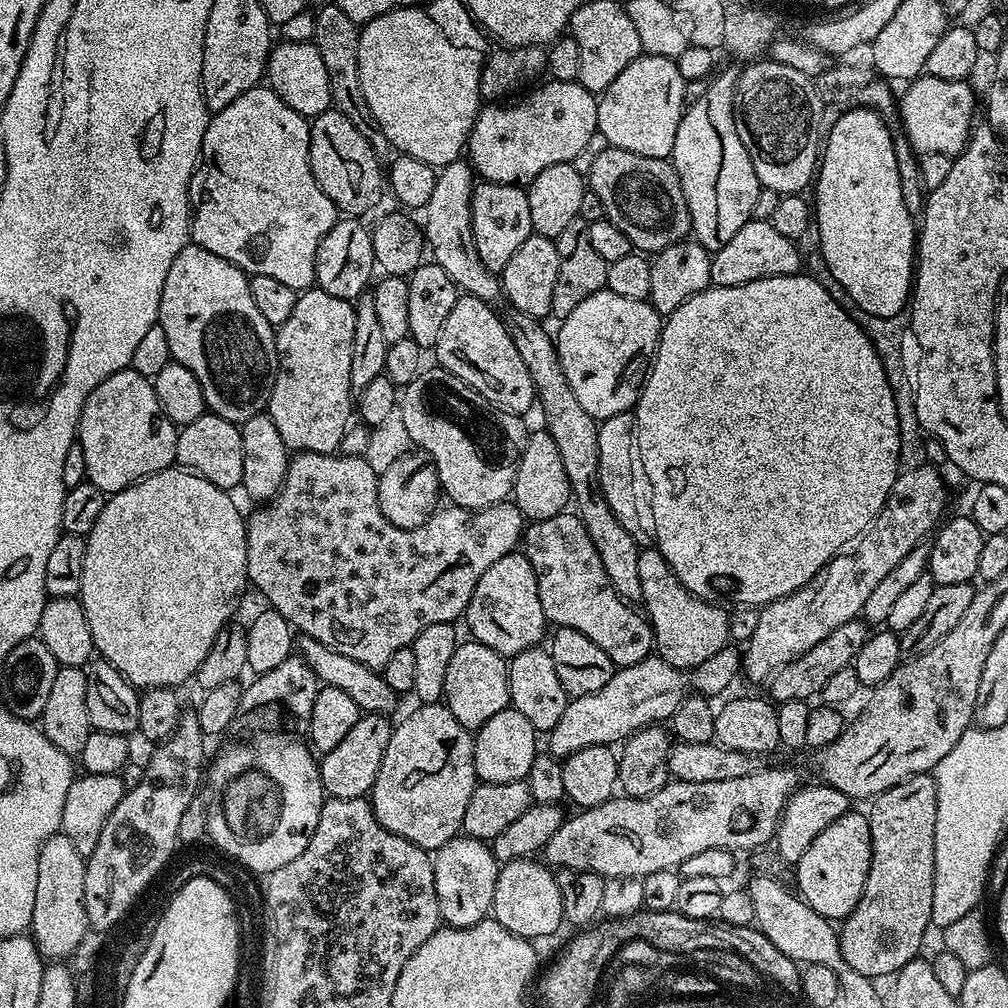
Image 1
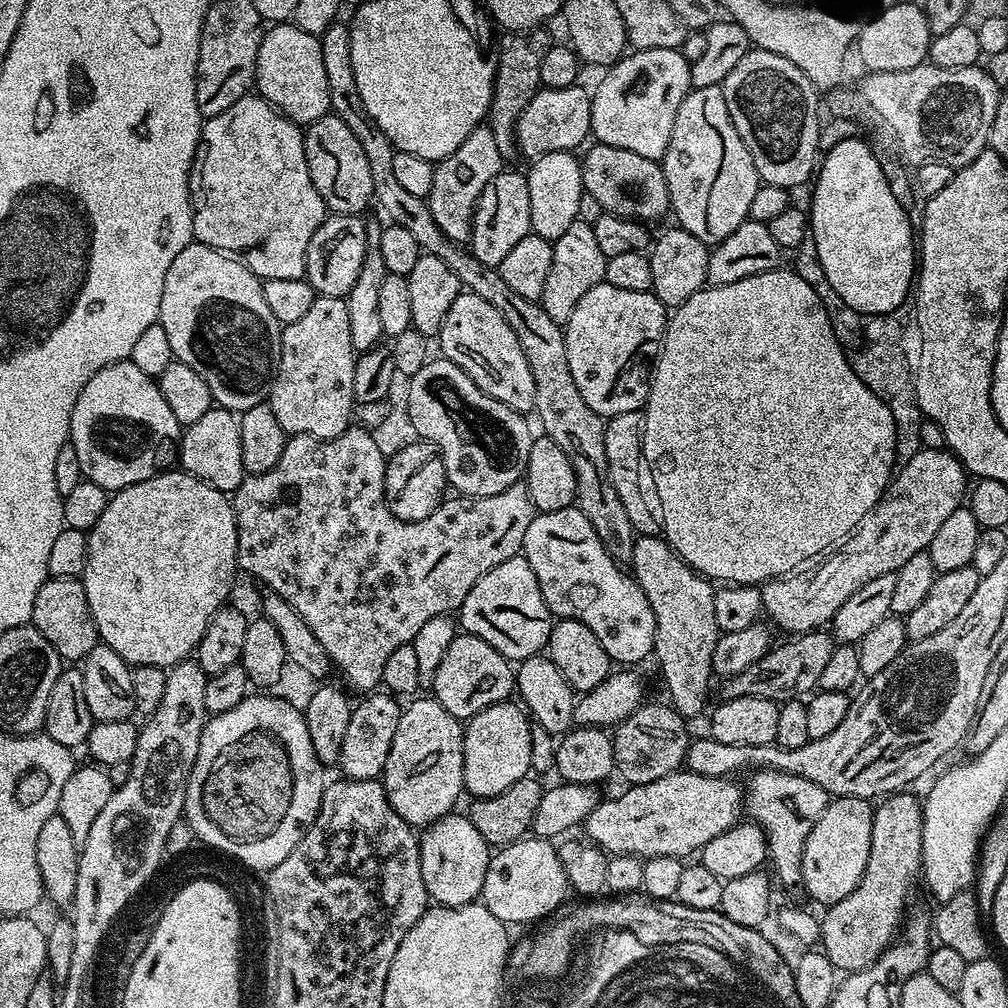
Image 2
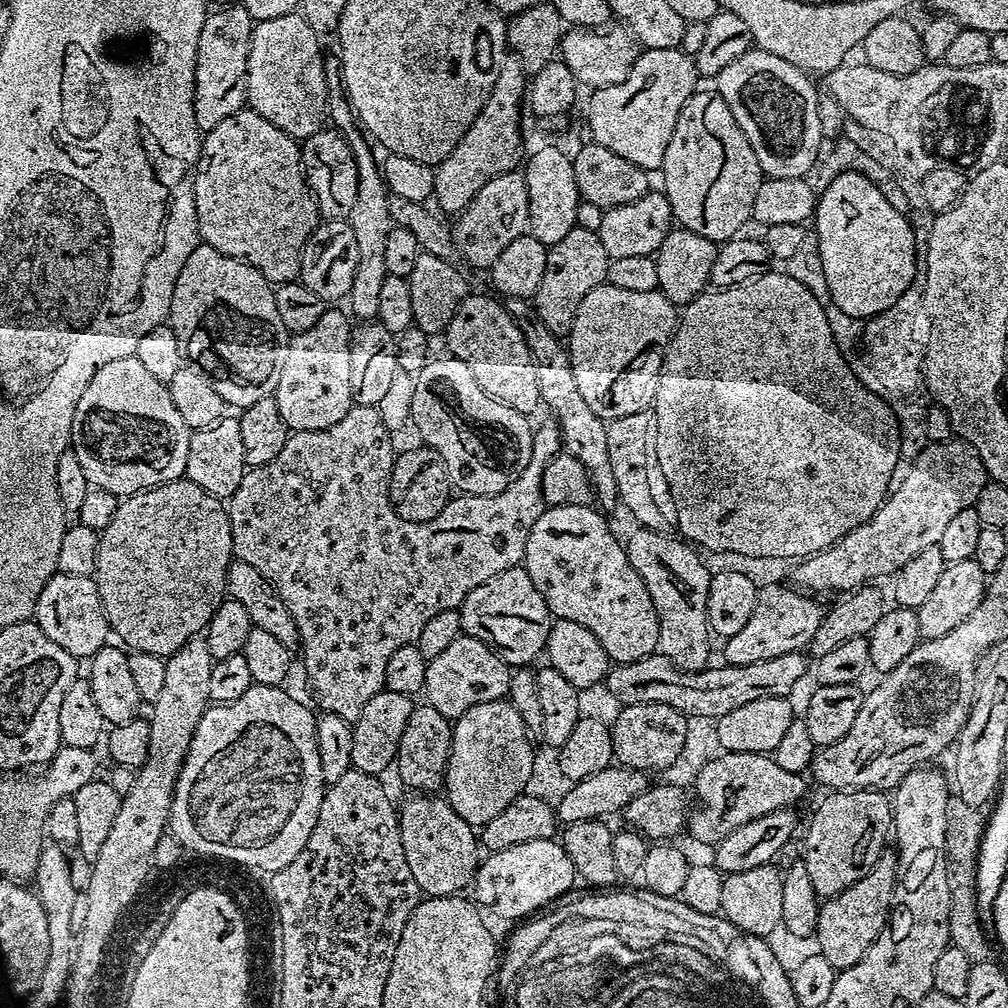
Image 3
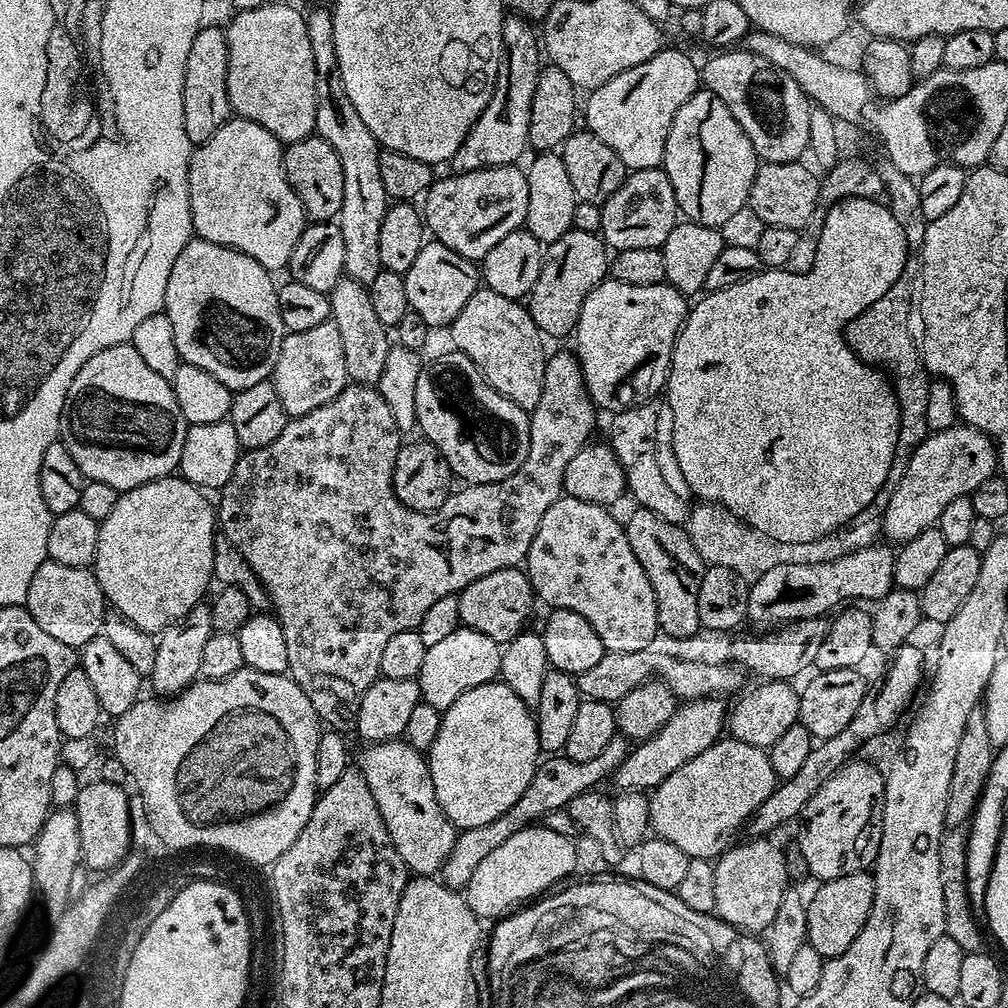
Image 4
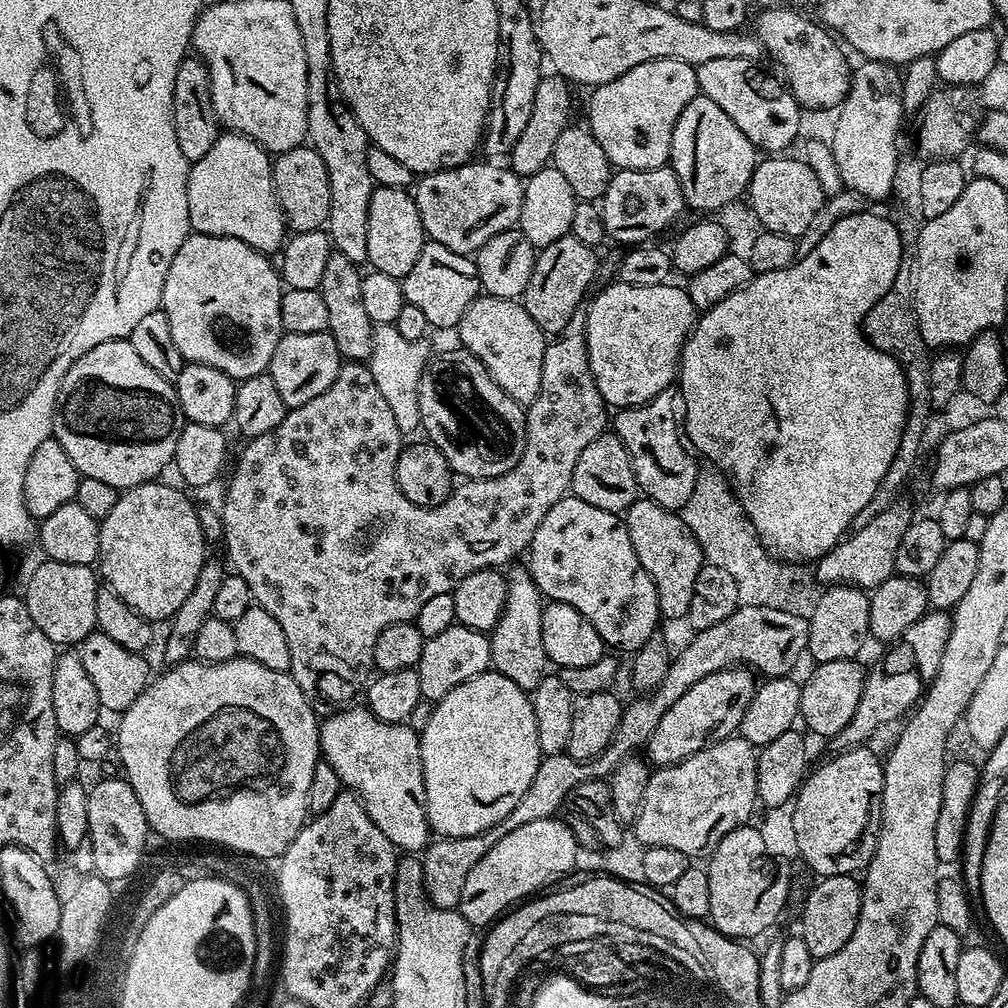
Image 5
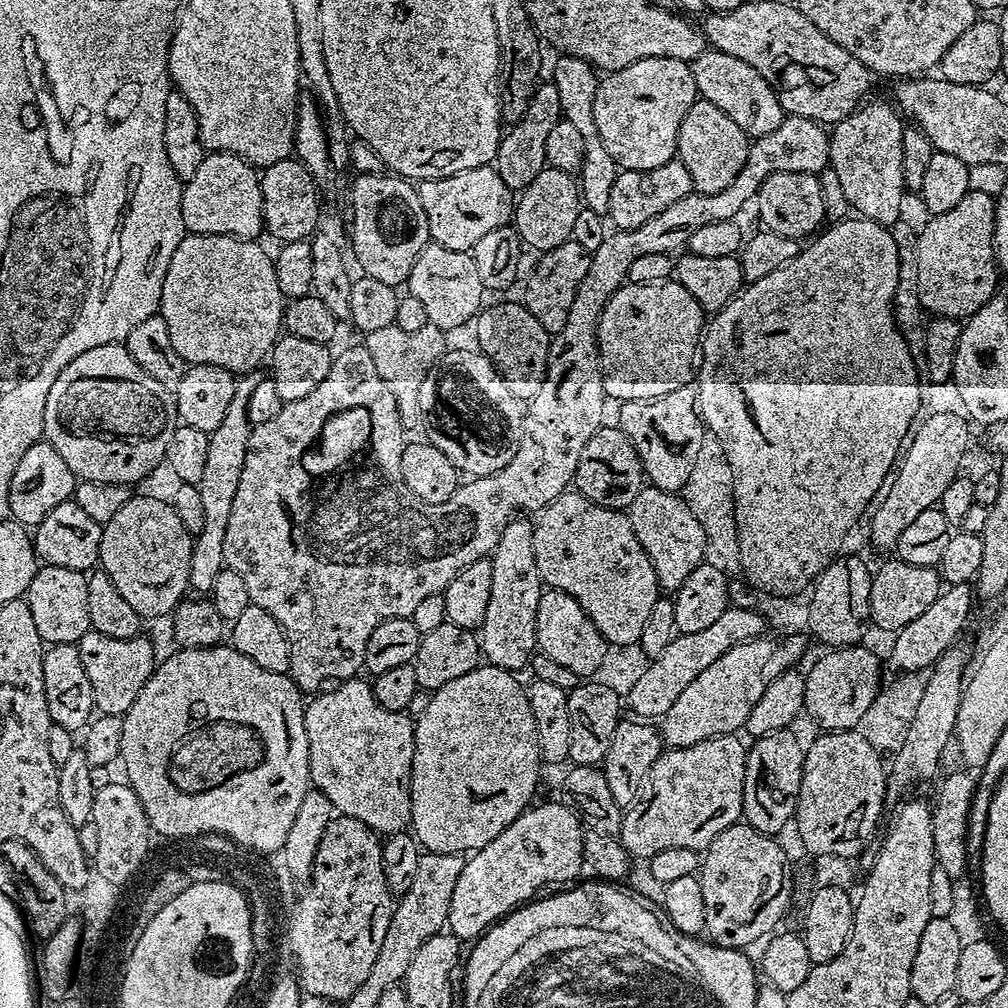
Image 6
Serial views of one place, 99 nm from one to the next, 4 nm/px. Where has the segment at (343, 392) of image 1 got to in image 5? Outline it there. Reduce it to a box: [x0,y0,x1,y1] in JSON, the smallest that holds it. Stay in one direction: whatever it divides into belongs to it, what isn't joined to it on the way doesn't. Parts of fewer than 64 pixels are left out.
[267,332,342,409]

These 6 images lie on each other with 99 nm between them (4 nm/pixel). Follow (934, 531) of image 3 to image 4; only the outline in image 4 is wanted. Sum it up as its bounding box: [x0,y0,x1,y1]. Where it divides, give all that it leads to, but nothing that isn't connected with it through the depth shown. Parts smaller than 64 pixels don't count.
[884,422,997,542]

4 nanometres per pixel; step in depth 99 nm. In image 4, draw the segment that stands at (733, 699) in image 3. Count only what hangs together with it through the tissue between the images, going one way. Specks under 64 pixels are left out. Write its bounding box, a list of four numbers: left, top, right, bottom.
[576,647,745,706]

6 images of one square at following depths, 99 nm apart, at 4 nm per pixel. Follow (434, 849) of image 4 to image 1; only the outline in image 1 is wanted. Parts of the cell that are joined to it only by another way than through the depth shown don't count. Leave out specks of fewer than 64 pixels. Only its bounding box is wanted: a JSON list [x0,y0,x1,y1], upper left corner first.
[431,834,501,928]

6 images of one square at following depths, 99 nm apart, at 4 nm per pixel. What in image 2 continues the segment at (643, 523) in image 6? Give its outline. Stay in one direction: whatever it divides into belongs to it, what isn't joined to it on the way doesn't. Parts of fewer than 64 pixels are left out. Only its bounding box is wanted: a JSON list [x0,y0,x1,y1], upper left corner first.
[630,534,722,718]

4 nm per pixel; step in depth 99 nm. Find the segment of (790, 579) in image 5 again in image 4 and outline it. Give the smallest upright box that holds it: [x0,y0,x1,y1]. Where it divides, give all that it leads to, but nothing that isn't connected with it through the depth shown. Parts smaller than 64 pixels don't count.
[686,502,785,578]

